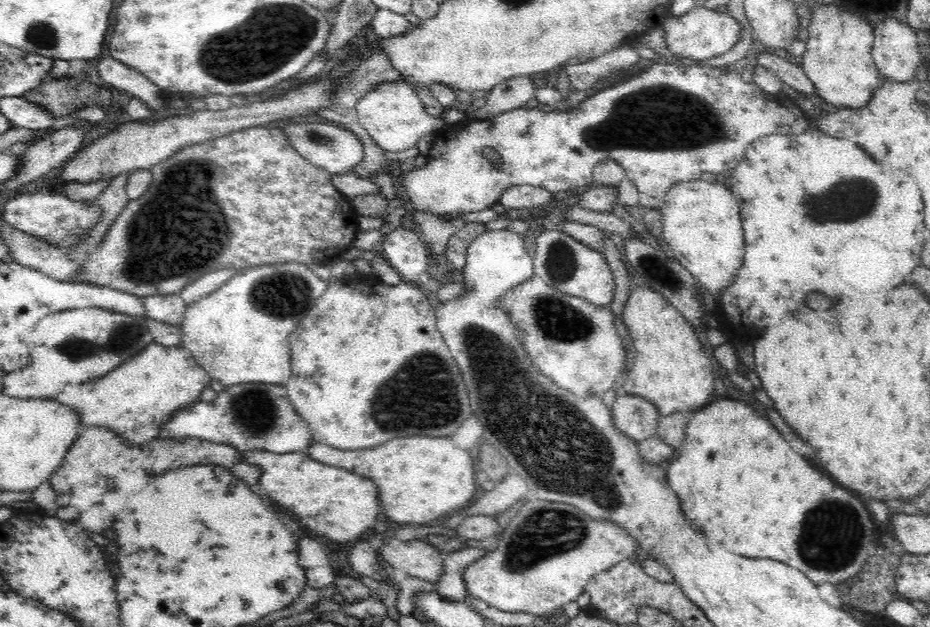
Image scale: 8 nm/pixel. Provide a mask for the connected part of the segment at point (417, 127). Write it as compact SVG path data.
M403 80L376 84L358 102L356 108L358 121L368 131L373 141L382 150L388 150L388 152L402 152L417 146L422 136L442 129L446 125L440 118L434 118L426 113L418 92Z

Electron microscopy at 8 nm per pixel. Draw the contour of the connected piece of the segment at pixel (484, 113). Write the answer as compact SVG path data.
M530 75L510 78L496 84L489 92L486 105L468 116L464 113L465 120L487 119L490 116L504 113L519 107L524 107L528 100L535 97L538 88L534 86Z

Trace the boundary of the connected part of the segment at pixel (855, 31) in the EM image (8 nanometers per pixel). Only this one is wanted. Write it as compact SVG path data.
M821 4L812 8L812 20L808 28L806 52L803 54L802 68L807 77L814 83L816 93L822 102L836 107L862 108L874 97L874 92L884 81L871 56L875 39L874 29L863 16L842 10L833 4Z

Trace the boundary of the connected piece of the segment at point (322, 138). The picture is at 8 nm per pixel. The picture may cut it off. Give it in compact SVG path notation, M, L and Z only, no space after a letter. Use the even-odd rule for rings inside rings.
M318 120L302 124L290 122L282 128L282 132L286 133L290 144L298 154L331 175L353 170L364 158L361 139L353 132L339 126L321 123Z

